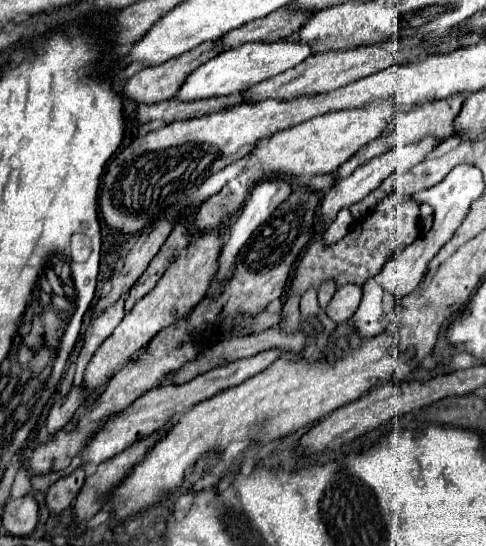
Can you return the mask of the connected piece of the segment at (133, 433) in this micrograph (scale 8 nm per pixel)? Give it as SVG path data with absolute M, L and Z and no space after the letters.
M268 350L268 352L260 352L252 358L244 358L244 360L236 360L228 366L220 366L220 368L214 368L206 374L200 374L196 376L194 380L190 382L184 382L180 386L174 386L174 384L164 384L162 388L152 388L150 392L146 392L144 396L140 396L132 406L128 406L126 410L122 410L120 414L112 416L104 428L88 442L86 450L84 450L84 456L86 456L86 464L100 464L108 458L114 458L116 454L124 452L126 448L130 448L132 444L136 444L138 440L146 438L146 436L152 436L160 430L166 428L166 424L172 424L180 414L188 412L194 404L206 400L206 398L212 398L216 396L218 392L224 392L232 386L238 386L240 382L252 378L254 374L262 372L264 368L268 368L276 358L280 356L280 350Z

